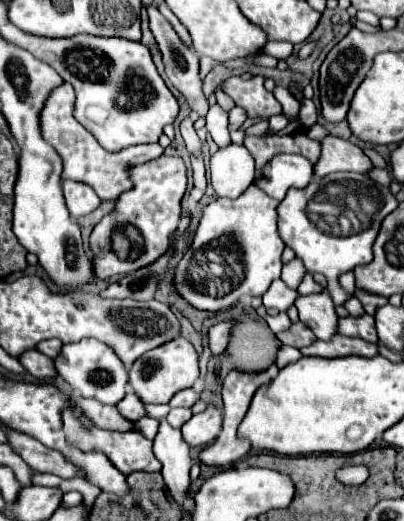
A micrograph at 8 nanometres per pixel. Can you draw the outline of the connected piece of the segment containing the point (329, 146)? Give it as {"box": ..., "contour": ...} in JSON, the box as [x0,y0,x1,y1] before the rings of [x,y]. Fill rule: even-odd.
{"box":[315,135,373,177],"contour":[[[329,135],[321,141],[321,147],[323,147],[321,159],[315,165],[317,177],[323,177],[335,171],[355,171],[355,173],[367,175],[373,169],[373,163],[369,161],[369,157],[361,151],[359,145],[351,141]]]}

